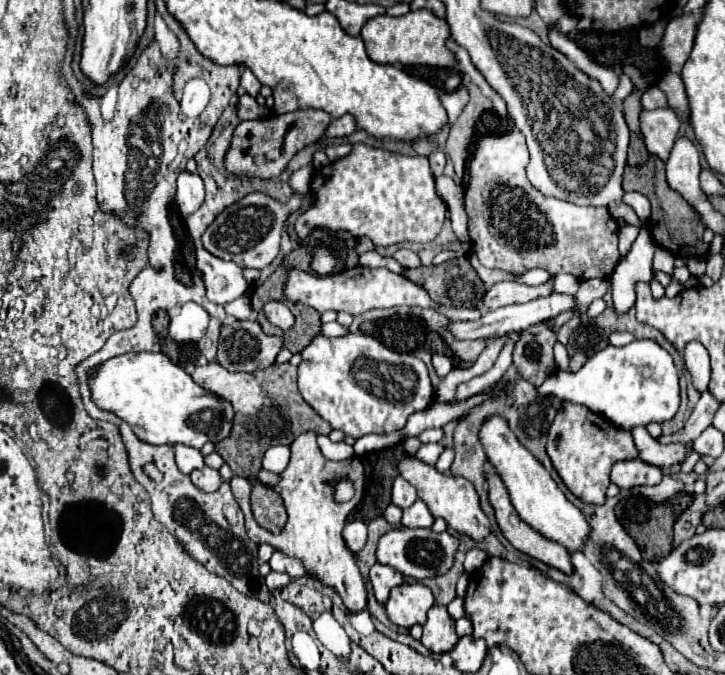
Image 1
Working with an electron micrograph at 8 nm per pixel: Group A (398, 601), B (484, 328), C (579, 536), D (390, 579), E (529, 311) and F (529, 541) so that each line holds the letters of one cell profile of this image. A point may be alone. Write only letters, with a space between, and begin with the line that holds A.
A
B E
C
D
F

